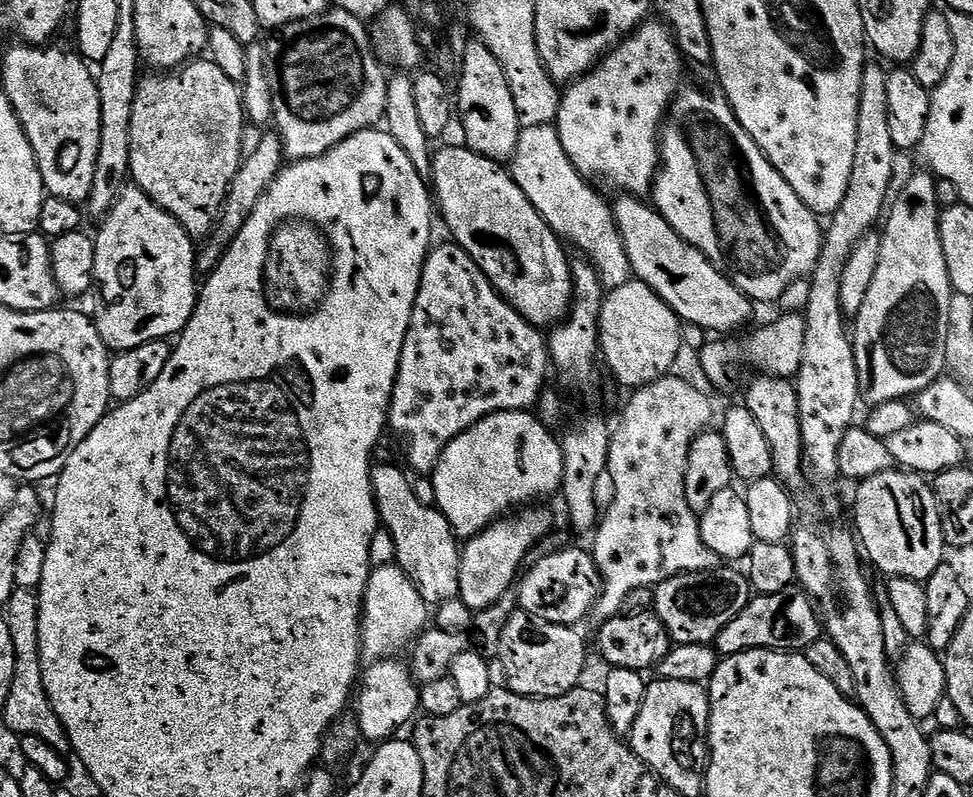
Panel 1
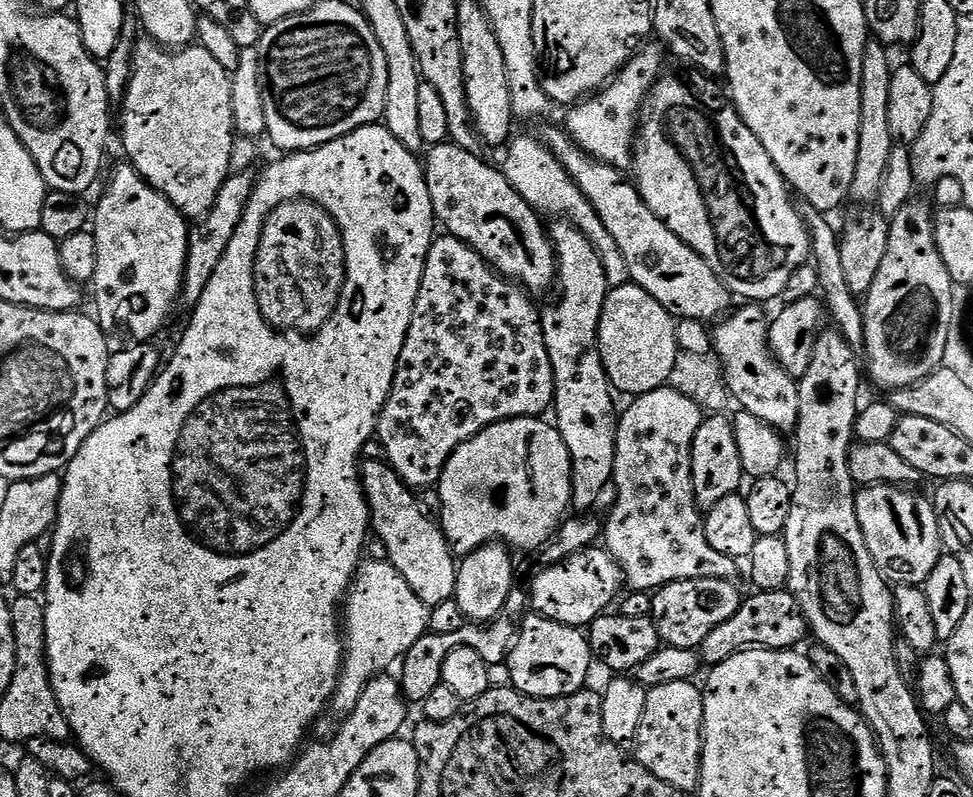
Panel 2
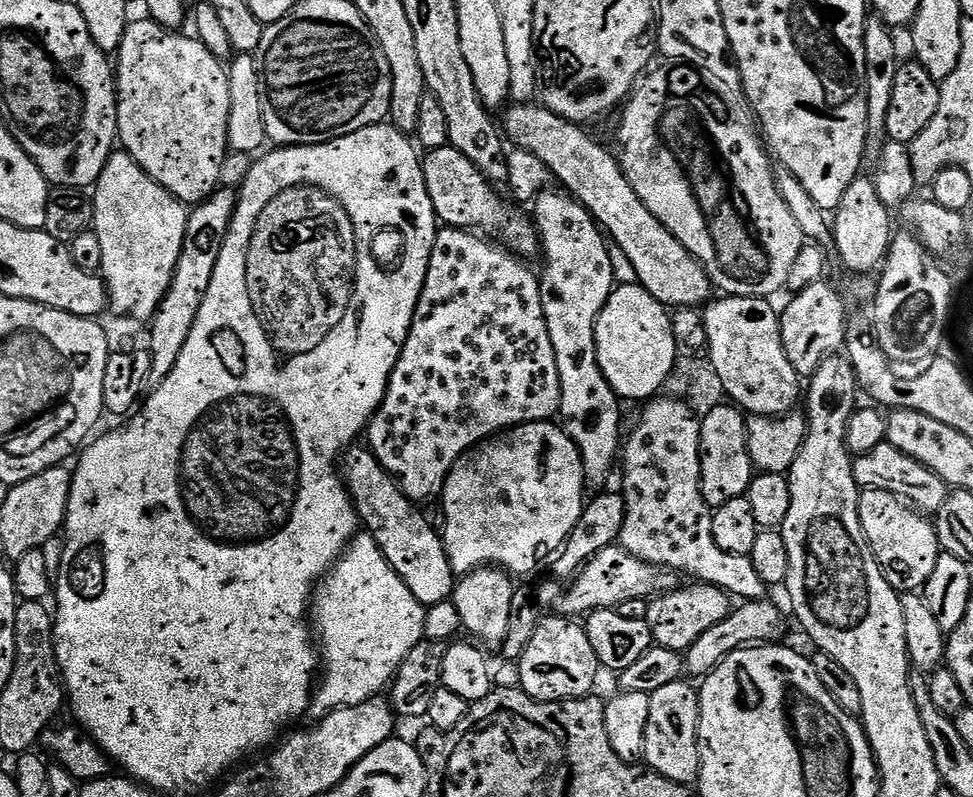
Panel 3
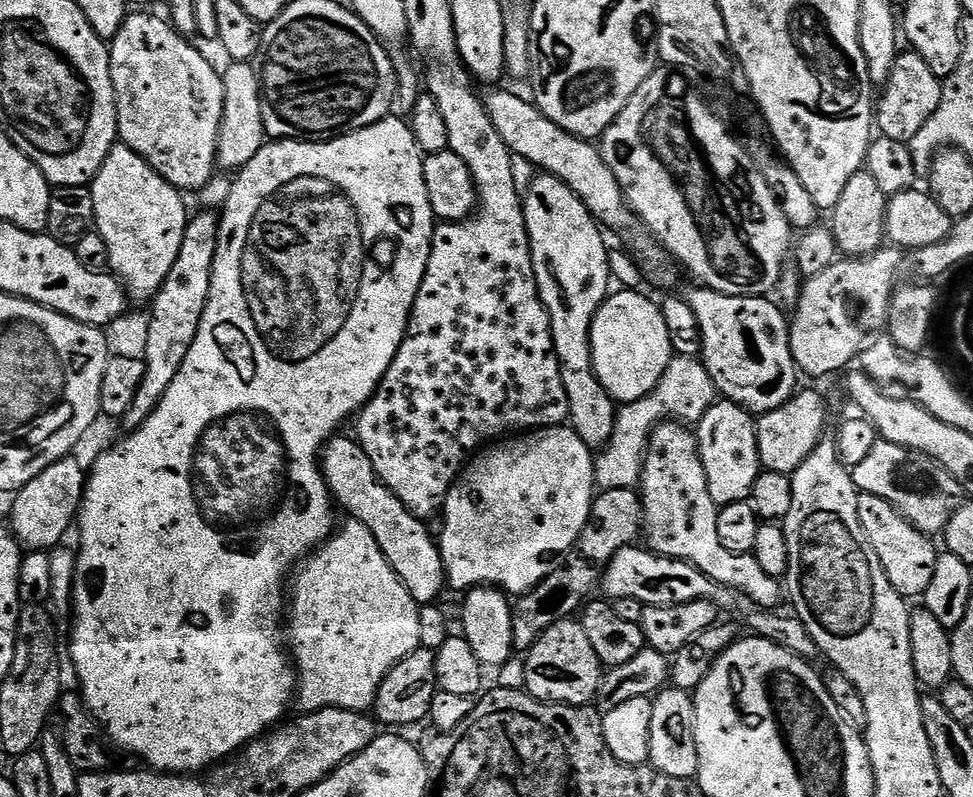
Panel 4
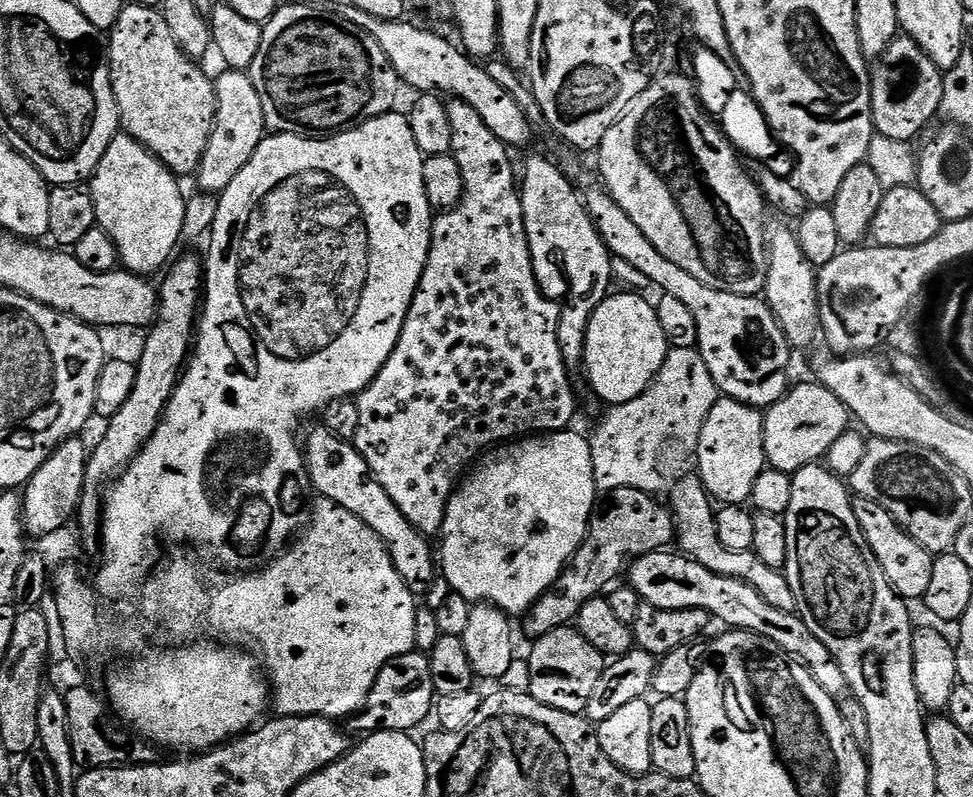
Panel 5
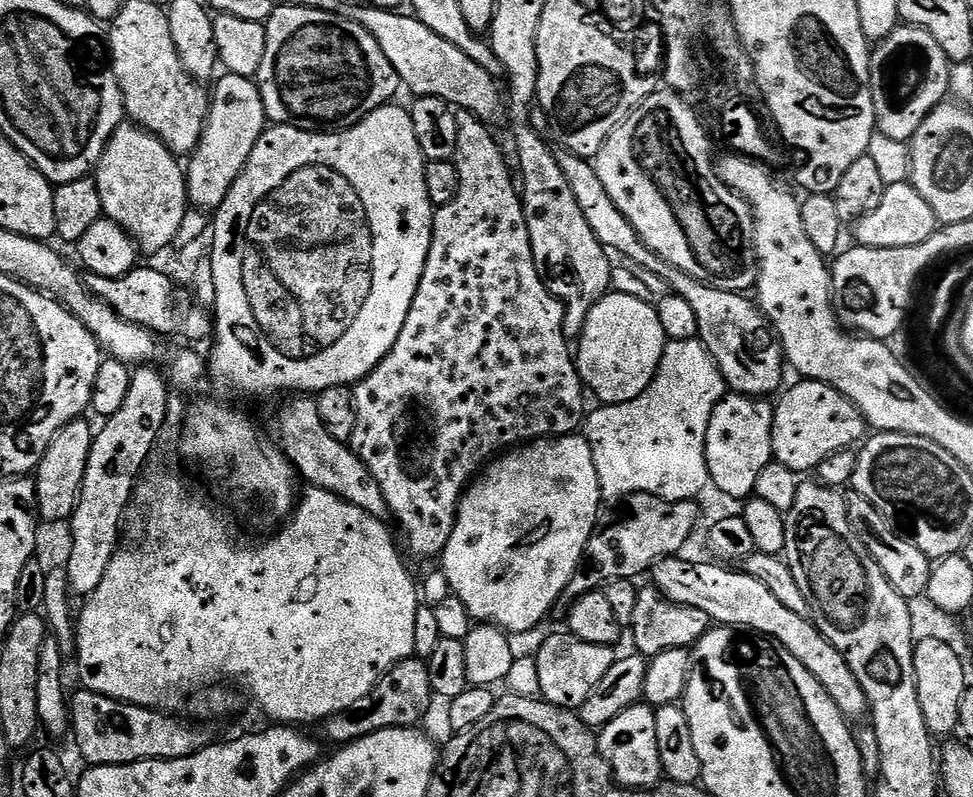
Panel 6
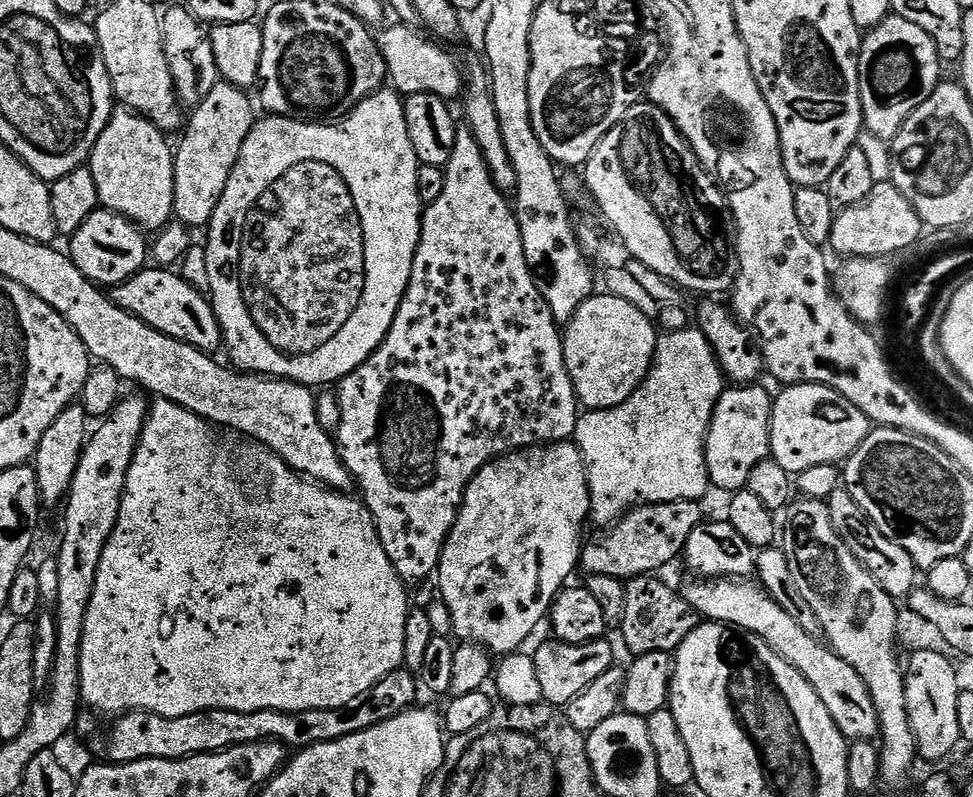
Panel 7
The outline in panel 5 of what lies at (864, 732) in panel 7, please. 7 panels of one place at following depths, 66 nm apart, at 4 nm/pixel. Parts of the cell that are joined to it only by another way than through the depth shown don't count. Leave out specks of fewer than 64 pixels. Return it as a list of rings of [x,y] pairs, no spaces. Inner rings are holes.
[[[661,550],[640,556],[630,565],[630,586],[640,596],[641,601],[653,604],[655,608],[662,610],[706,610],[709,617],[725,620],[727,627],[732,630],[747,630],[758,633],[762,638],[778,645],[783,652],[788,653],[794,659],[799,660],[812,676],[826,690],[826,694],[837,698],[845,695],[848,683],[842,674],[842,666],[814,638],[810,626],[796,612],[777,610],[770,606],[754,586],[750,586],[741,580],[726,578],[722,574],[714,574],[714,570],[706,570],[697,560],[687,554],[681,554],[676,550]]]

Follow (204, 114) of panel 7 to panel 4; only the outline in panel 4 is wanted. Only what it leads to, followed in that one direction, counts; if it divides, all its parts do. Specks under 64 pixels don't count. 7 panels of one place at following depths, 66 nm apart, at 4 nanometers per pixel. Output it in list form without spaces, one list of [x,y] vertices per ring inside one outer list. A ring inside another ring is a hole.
[[[232,62],[227,65],[228,69],[223,69],[224,77],[224,109],[222,110],[222,126],[218,130],[218,146],[216,147],[216,163],[221,169],[239,170],[244,168],[262,150],[266,143],[266,133],[262,122],[262,102],[260,101],[260,79],[255,67],[248,62]]]

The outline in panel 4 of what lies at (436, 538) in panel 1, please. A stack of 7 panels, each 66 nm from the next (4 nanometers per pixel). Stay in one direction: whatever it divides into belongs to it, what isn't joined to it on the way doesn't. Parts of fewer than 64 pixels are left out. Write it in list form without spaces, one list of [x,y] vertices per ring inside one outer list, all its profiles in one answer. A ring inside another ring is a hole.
[[[337,434],[322,449],[322,471],[328,491],[335,503],[340,504],[378,542],[382,554],[398,574],[400,581],[410,590],[416,603],[437,603],[440,591],[446,588],[444,563],[440,557],[440,545],[428,533],[429,525],[417,518],[386,485],[376,479],[376,471],[366,450],[355,439],[347,440],[344,434]]]

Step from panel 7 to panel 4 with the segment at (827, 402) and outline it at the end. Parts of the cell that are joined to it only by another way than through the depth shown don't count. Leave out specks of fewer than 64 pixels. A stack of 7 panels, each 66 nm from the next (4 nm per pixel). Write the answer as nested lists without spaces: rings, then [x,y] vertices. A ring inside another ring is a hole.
[[[797,391],[784,405],[763,413],[756,420],[760,463],[769,472],[796,472],[802,462],[825,439],[828,408],[816,392]]]

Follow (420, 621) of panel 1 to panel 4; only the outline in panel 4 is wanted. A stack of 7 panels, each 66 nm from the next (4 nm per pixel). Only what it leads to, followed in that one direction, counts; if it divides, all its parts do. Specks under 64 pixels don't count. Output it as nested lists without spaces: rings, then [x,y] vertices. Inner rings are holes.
[[[349,519],[347,523],[348,524],[341,523],[338,530],[333,531],[332,535],[329,536],[319,548],[303,557],[303,559],[299,561],[298,567],[295,569],[294,575],[290,580],[290,603],[286,608],[286,620],[288,616],[286,644],[290,649],[291,663],[298,673],[298,687],[294,696],[298,704],[300,700],[299,711],[304,714],[320,712],[324,708],[345,708],[351,712],[367,713],[369,709],[373,707],[379,688],[382,686],[386,676],[390,674],[392,668],[395,667],[400,660],[406,658],[412,651],[420,647],[418,618],[420,617],[421,605],[416,603],[416,600],[410,594],[410,590],[406,590],[406,586],[398,578],[398,574],[390,566],[390,562],[387,558],[382,554],[378,542],[374,538],[374,534],[370,534],[370,530],[366,530],[366,526],[362,526],[356,520]]]

